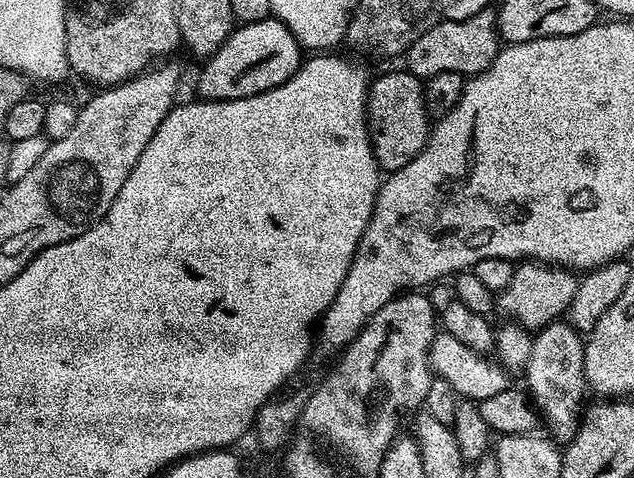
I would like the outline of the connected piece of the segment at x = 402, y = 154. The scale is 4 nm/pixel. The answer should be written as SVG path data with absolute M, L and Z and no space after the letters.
M408 71L385 73L382 77L372 78L367 102L369 138L378 166L386 174L407 167L407 163L411 163L411 159L415 159L415 155L425 149L431 132L429 117L431 113L427 108L422 78Z

